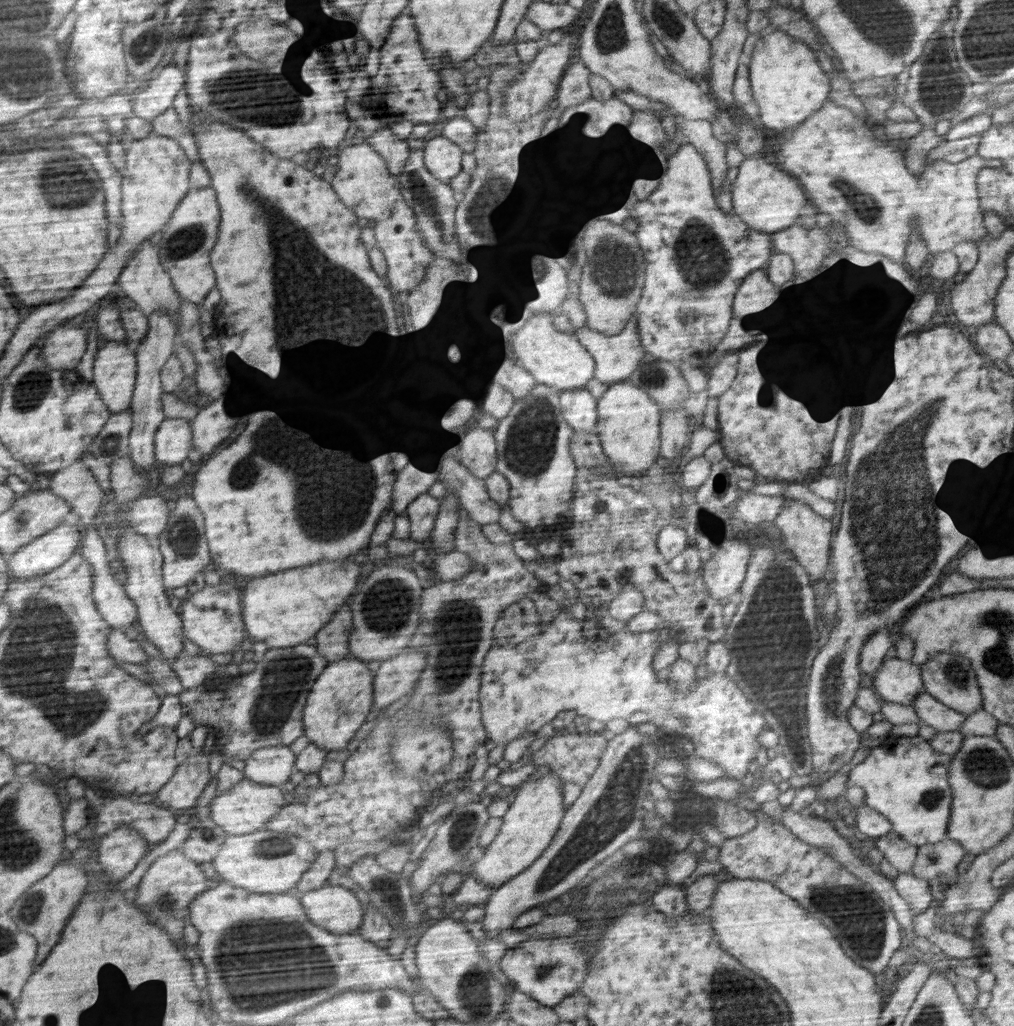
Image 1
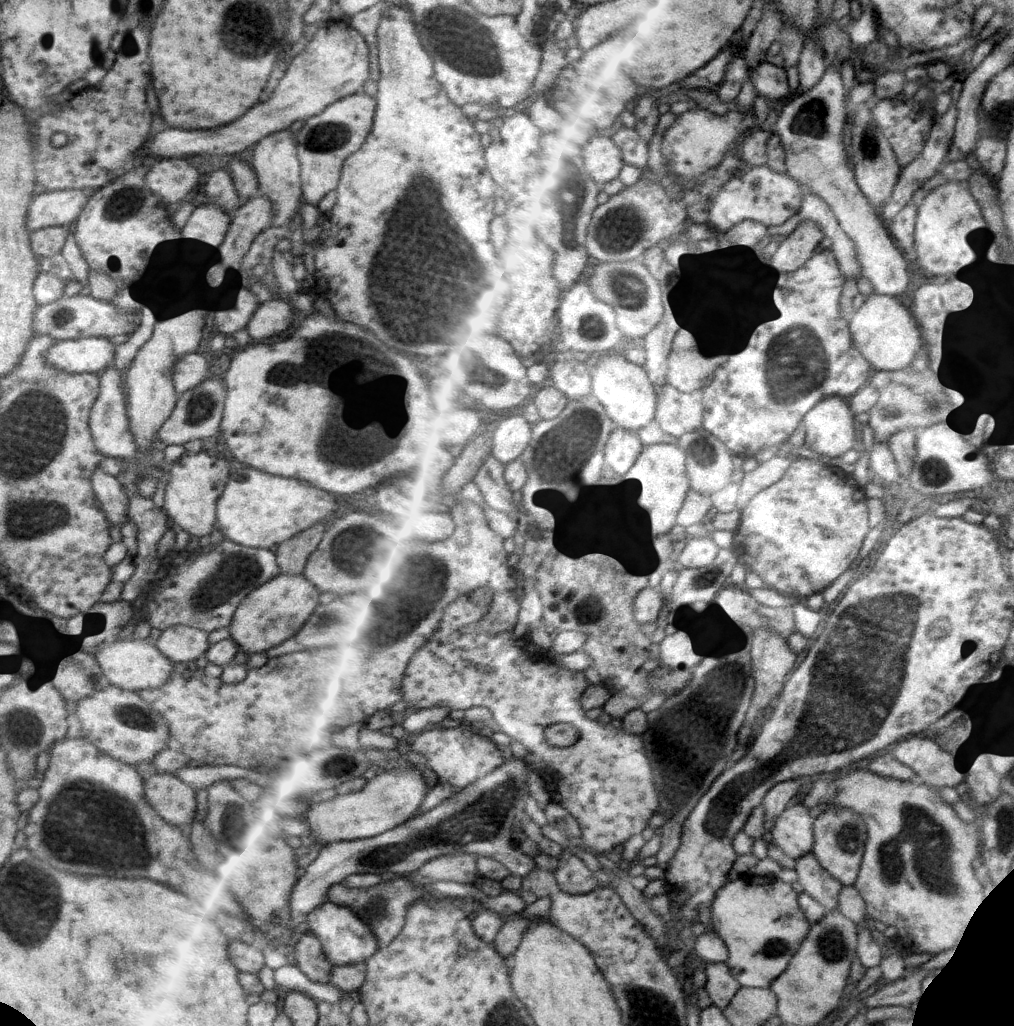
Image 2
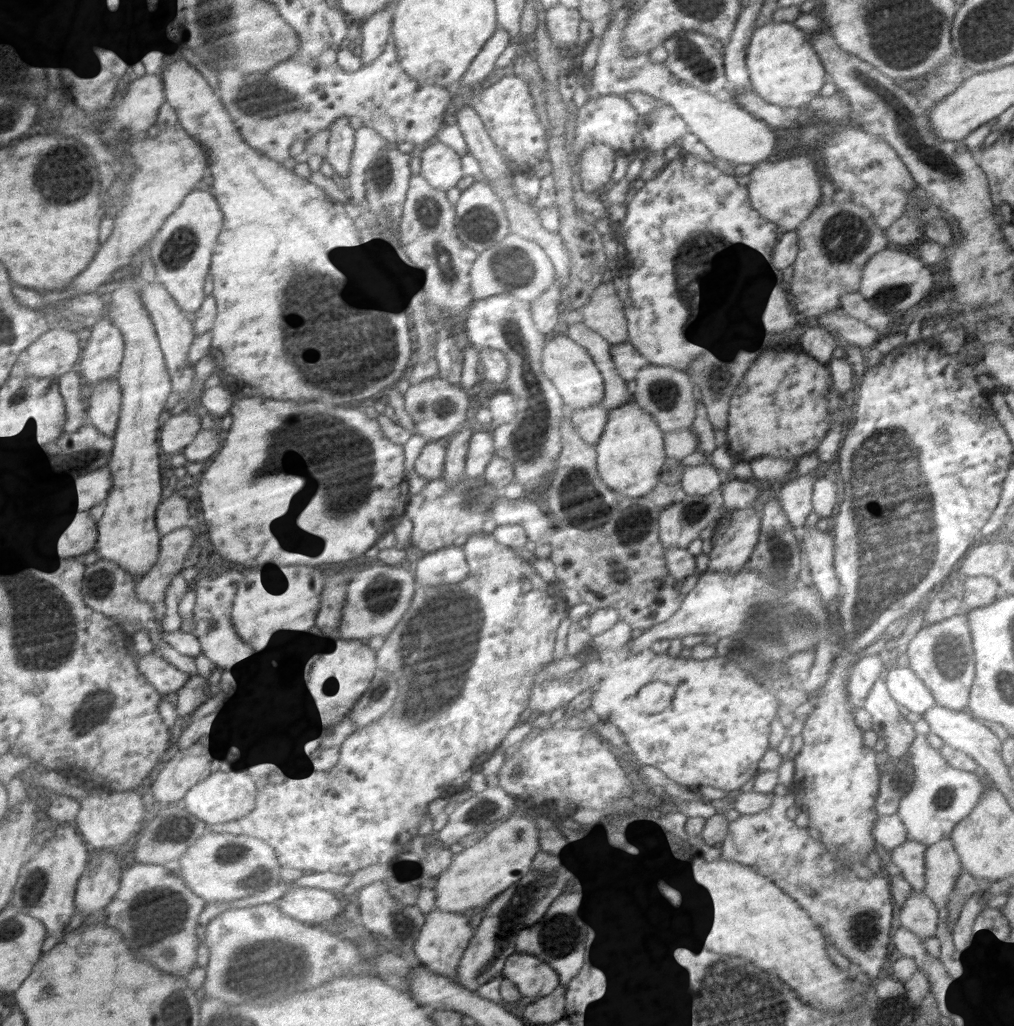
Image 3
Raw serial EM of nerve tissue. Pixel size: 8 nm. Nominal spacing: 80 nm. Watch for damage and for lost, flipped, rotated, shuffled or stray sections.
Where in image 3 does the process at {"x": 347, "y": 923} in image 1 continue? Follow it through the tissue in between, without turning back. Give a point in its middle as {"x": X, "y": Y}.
{"x": 308, "y": 905}

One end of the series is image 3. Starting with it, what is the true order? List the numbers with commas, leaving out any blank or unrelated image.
3, 2, 1

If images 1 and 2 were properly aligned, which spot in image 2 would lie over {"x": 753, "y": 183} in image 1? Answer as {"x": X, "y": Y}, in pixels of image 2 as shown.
{"x": 875, "y": 314}

